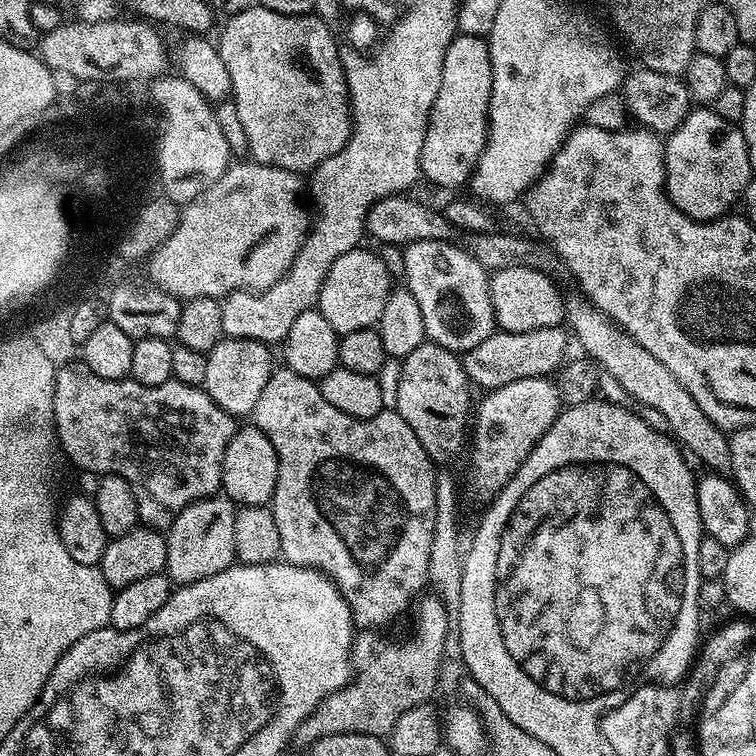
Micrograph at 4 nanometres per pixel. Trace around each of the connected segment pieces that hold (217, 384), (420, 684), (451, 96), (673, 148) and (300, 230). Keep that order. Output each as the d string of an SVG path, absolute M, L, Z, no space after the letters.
M225 338L219 340L206 354L208 360L204 364L204 381L202 387L222 410L226 410L231 416L243 418L244 415L255 413L256 403L266 387L266 382L272 377L274 363L272 364L273 349L261 340L243 340L242 338Z
M424 594L419 597L415 605L416 612L416 633L409 640L404 640L401 644L380 644L375 648L372 645L373 633L368 630L361 631L355 637L352 646L352 666L354 675L348 681L348 685L340 688L334 694L330 694L316 709L308 715L300 728L297 730L294 740L295 743L310 746L318 738L329 736L330 734L370 734L381 738L387 737L391 733L394 722L419 704L427 704L436 692L436 679L440 676L440 663L444 660L444 643L448 640L448 620L450 613L444 609L443 602L439 595Z
M457 34L442 62L442 86L438 86L438 98L434 98L422 142L420 170L425 181L428 179L440 188L456 188L471 181L472 171L488 141L491 93L492 67L487 39Z
M696 106L673 132L667 133L664 146L664 186L668 197L686 214L695 220L719 220L729 211L732 203L743 197L746 186L754 178L750 166L748 143L743 131L737 125L726 122L708 106Z
M233 163L222 178L196 200L183 205L180 220L170 238L146 261L147 279L166 294L183 302L213 296L227 297L234 292L263 290L274 286L290 270L310 231L310 216L300 205L300 180L297 173L269 164Z

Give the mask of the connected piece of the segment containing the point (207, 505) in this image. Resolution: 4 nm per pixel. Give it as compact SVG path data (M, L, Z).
M217 494L211 498L196 500L186 506L166 529L166 566L164 572L173 585L193 584L202 578L210 578L232 567L236 560L234 550L234 518L237 505Z

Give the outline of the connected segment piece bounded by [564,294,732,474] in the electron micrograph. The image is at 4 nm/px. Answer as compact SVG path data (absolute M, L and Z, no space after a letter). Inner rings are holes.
M569 295L565 299L564 313L575 341L577 338L586 350L585 355L595 363L600 362L599 367L604 367L628 395L656 410L666 420L669 428L667 431L685 451L690 454L692 452L702 463L710 466L711 471L722 474L731 469L732 459L727 433L702 413L702 408L694 401L690 392L654 354L638 345L632 336L617 327L610 318L581 295Z

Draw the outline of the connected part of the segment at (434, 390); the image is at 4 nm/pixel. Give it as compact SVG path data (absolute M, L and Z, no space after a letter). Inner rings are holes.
M425 342L410 350L410 354L403 357L399 364L400 377L396 380L394 411L402 417L406 426L410 426L410 430L414 430L414 434L418 434L418 442L422 442L422 450L426 450L432 463L437 466L448 466L451 460L459 458L463 448L465 451L466 437L470 432L470 413L474 408L474 400L472 404L472 396L468 393L470 381L468 375L464 373L461 357L442 346Z

